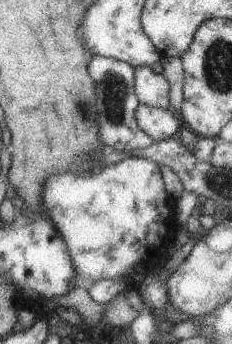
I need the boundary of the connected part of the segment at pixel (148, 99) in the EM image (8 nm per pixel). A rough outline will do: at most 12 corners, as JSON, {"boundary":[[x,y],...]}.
{"boundary":[[148,65],[134,67],[140,104],[170,109],[168,81]]}

